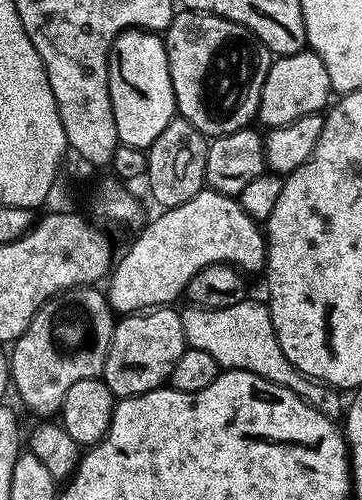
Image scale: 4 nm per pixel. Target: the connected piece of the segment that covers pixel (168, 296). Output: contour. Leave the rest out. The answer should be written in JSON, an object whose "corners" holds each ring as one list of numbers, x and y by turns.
{"corners":[[203,188,188,203,158,214,133,240,132,247,121,258,119,255,107,279,106,299,117,315,167,307,187,291,188,281,208,266,231,264,241,272,265,269,265,235,252,218,241,212,233,195]]}

